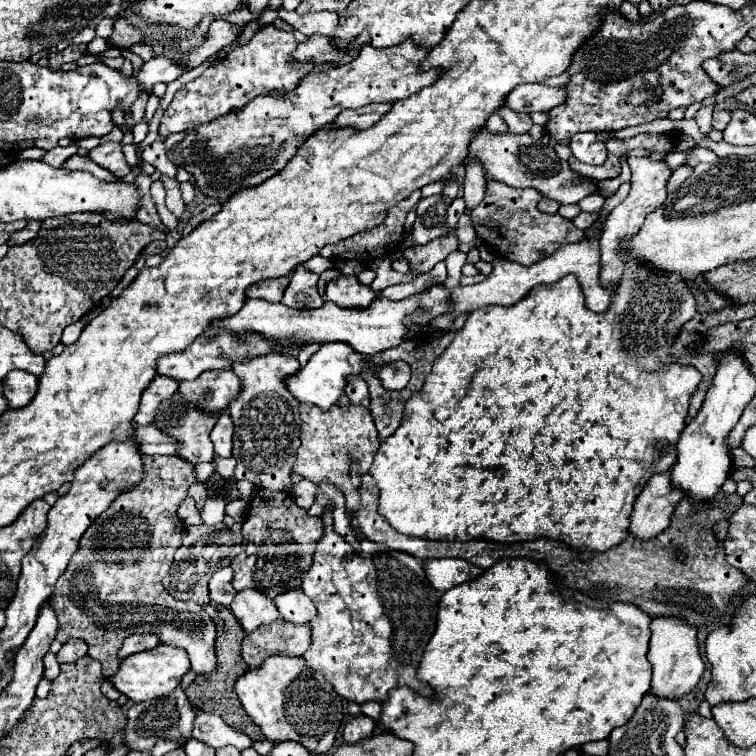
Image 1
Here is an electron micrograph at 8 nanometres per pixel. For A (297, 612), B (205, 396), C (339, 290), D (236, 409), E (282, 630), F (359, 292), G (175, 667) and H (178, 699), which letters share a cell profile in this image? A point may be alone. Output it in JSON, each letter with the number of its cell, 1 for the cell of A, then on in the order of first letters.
{"A":1,"B":2,"C":3,"D":4,"E":5,"F":3,"G":6,"H":7}

